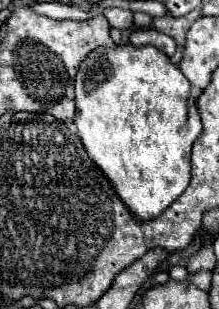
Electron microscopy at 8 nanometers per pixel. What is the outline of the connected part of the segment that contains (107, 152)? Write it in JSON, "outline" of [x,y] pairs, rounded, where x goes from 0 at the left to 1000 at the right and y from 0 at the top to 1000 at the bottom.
{"outline":[[[534,146],[516,159],[434,159],[425,172],[406,172],[388,184],[388,197],[361,210],[352,249],[342,249],[342,405],[352,405],[352,443],[370,450],[397,502],[425,515],[425,528],[461,547],[461,560],[498,579],[498,592],[516,599],[525,625],[543,631],[543,644],[571,657],[571,670],[607,689],[607,702],[626,702],[626,715],[680,715],[699,702],[726,702],[863,599],[872,586],[872,476],[881,456],[918,437],[918,379],[900,366],[890,346],[890,320],[872,314],[872,275],[845,256],[845,243],[817,230],[808,210],[772,204],[772,184],[753,172],[735,172],[717,152],[607,152],[607,146]]]}

